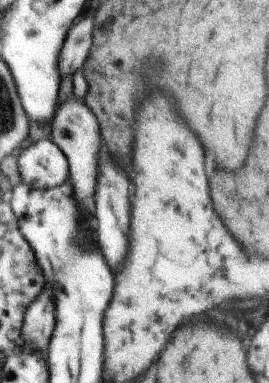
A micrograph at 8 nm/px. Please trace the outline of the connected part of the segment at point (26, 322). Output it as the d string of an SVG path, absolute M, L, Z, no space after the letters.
M46 284L40 295L26 310L22 322L21 342L30 348L37 348L47 354L47 344L51 332L55 328L55 314L53 314L54 299L50 287Z

